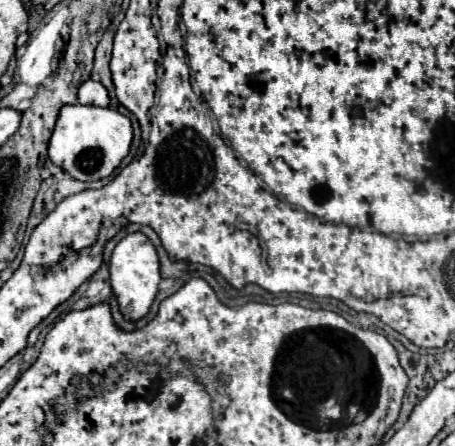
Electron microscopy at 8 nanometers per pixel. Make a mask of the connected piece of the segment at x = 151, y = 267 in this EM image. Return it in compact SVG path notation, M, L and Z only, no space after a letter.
M128 233L124 239L118 241L110 259L110 281L112 281L112 291L120 303L122 315L128 321L142 319L148 313L160 283L158 253L152 241L144 233Z

